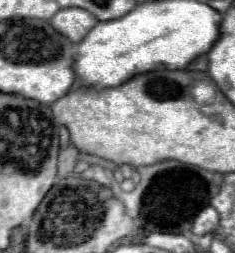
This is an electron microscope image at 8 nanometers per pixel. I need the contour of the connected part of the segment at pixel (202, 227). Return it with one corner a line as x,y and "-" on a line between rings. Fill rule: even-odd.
205,206
205,208
195,216
195,222
193,222
191,232
197,234
197,236
211,234
217,224
219,224
219,212
217,212
213,206

